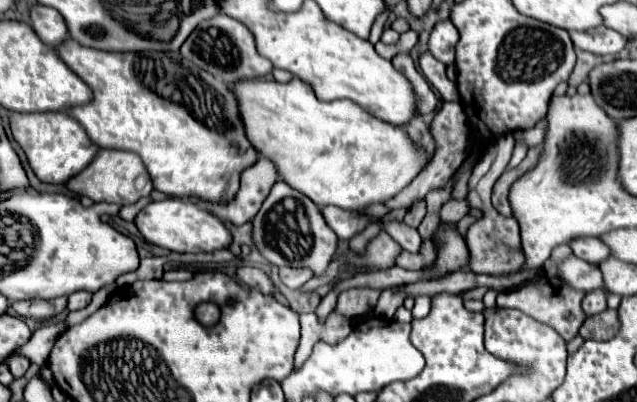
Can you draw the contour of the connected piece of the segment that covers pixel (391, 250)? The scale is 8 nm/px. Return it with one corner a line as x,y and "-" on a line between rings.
381,231
375,239
369,241
369,245
365,247
365,251
363,251
361,255
357,255
357,253
353,253
353,251
349,249
343,257
331,261
331,265
325,269
325,273
323,273
321,277
315,277
313,281
309,281
307,285
303,285
301,289
303,289
303,291
313,291
313,289
317,289
317,287
321,287
321,285
327,285
327,283
335,281
345,267
347,267
347,269
369,267
369,271
389,269
389,267
395,265
395,259
399,257
401,251
403,251
403,249
399,247
399,243
393,241
385,231

